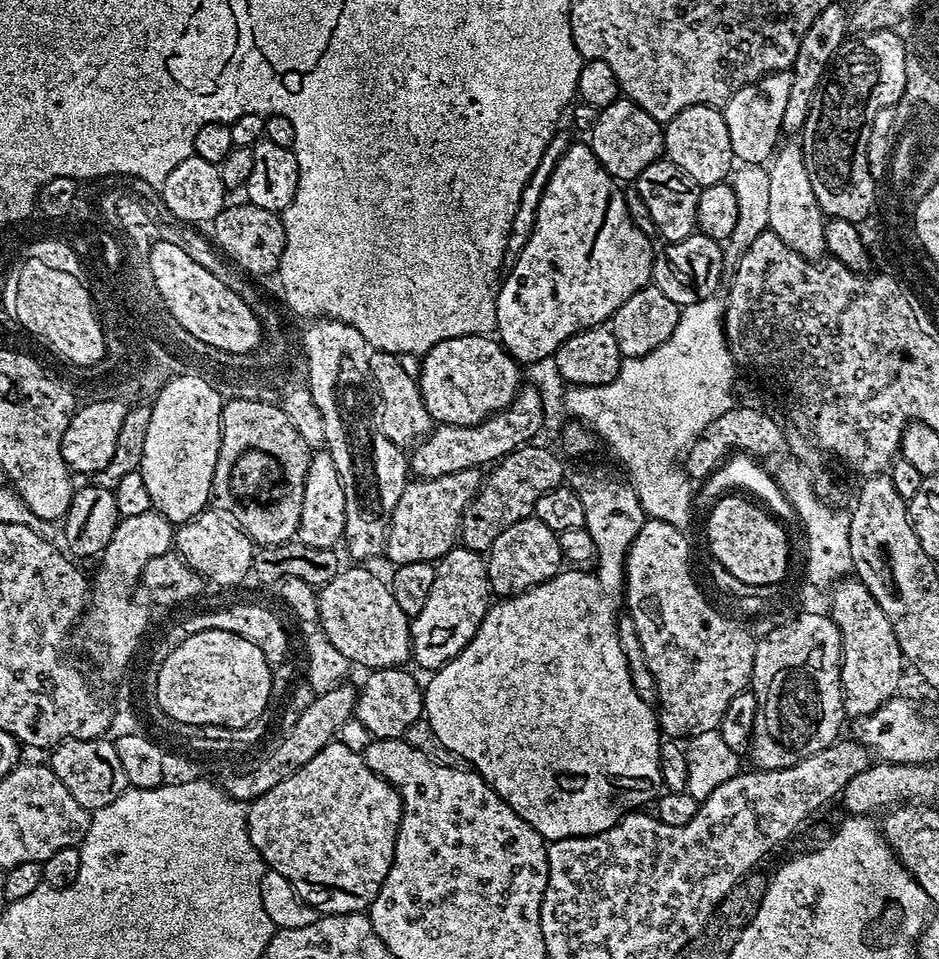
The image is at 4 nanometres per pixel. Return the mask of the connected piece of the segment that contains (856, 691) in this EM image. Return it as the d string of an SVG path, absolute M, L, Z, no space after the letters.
M841 579L831 589L831 592L830 615L840 631L840 689L844 695L844 714L848 718L869 716L874 714L874 710L878 710L878 706L882 706L890 697L901 691L900 679L904 676L904 668L906 672L906 661L898 646L898 638L894 638L890 618L886 618L886 614L882 614L882 606L878 606L878 602L874 602L874 594L870 594L870 590L861 580Z

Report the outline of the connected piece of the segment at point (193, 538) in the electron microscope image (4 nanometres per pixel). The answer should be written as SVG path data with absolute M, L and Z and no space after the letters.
M205 510L194 519L179 525L174 532L174 548L209 585L232 588L242 583L252 572L254 542L235 520L222 512Z

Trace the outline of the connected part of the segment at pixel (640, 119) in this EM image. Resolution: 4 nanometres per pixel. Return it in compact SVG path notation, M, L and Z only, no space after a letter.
M618 98L597 111L590 133L590 147L598 162L602 162L617 182L632 182L646 170L646 166L664 156L664 130L661 121L650 118L650 114L633 100Z

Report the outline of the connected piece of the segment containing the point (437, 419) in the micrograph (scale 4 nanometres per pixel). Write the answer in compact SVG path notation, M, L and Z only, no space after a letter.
M488 334L446 338L424 353L420 360L422 402L436 424L470 426L501 412L522 387L521 365L499 339Z

